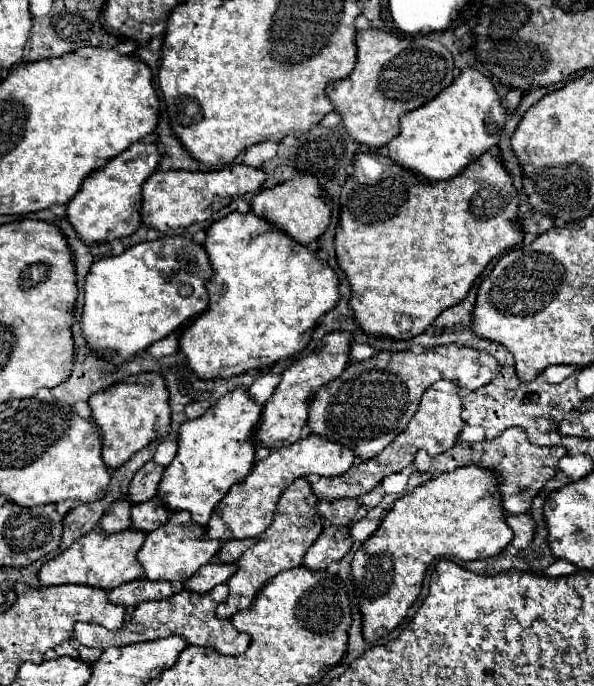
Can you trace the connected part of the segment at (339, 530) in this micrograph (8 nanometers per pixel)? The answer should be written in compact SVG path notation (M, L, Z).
M326 526L318 540L308 548L302 564L308 570L326 570L332 562L346 556L350 546L352 540L348 536L348 526Z

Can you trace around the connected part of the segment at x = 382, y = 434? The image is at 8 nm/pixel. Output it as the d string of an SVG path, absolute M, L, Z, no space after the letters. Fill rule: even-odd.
M458 344L436 346L422 354L414 352L382 352L364 362L352 362L332 382L316 392L310 404L308 430L310 434L324 436L330 442L338 442L362 460L378 456L410 422L418 410L422 392L438 380L450 380L460 388L478 390L498 374L498 362L484 350L474 350ZM370 384L382 384L382 390L374 392Z

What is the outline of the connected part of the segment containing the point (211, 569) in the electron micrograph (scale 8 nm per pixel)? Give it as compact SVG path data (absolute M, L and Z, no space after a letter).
M210 562L210 564L202 566L202 570L198 570L198 574L194 574L194 578L190 578L190 582L186 582L184 590L206 594L214 586L224 584L234 572L236 572L234 564L216 564L216 562Z

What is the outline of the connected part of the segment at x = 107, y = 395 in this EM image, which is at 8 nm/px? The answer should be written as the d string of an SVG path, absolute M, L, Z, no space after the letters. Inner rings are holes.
M142 372L128 376L124 382L110 386L88 400L92 408L92 422L102 432L102 460L108 468L118 468L130 460L132 454L146 448L150 442L164 438L170 432L168 390L160 374Z

